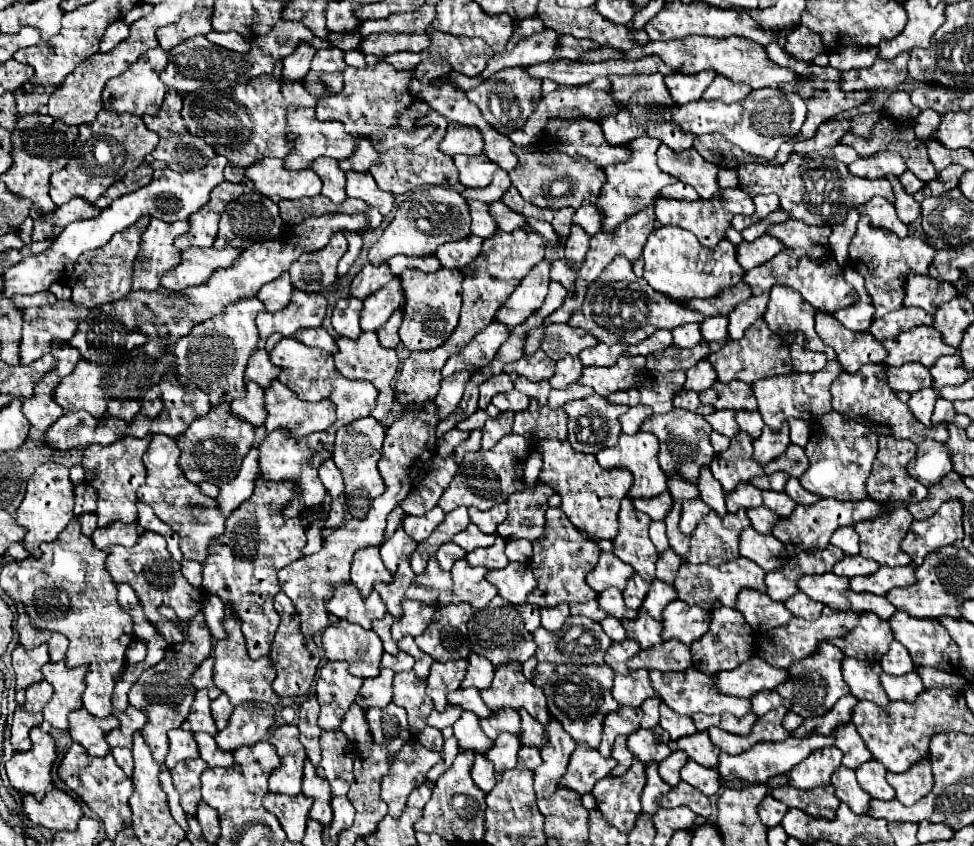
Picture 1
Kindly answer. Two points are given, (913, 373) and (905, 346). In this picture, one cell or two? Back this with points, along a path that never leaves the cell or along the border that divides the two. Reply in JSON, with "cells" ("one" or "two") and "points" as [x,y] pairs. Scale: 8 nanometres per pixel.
{"cells":"two","points":[[885,367],[900,367],[903,365],[908,365],[912,362],[917,362],[921,365],[926,366],[926,368],[930,369]]}

